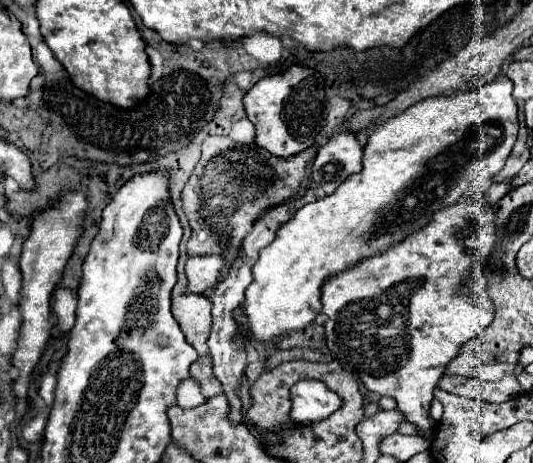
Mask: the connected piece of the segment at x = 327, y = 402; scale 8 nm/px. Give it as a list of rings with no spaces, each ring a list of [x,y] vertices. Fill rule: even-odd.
[[[313,379],[295,383],[295,387],[291,389],[291,401],[291,419],[295,419],[297,423],[325,419],[341,407],[341,399],[333,391],[329,391],[325,383]]]

